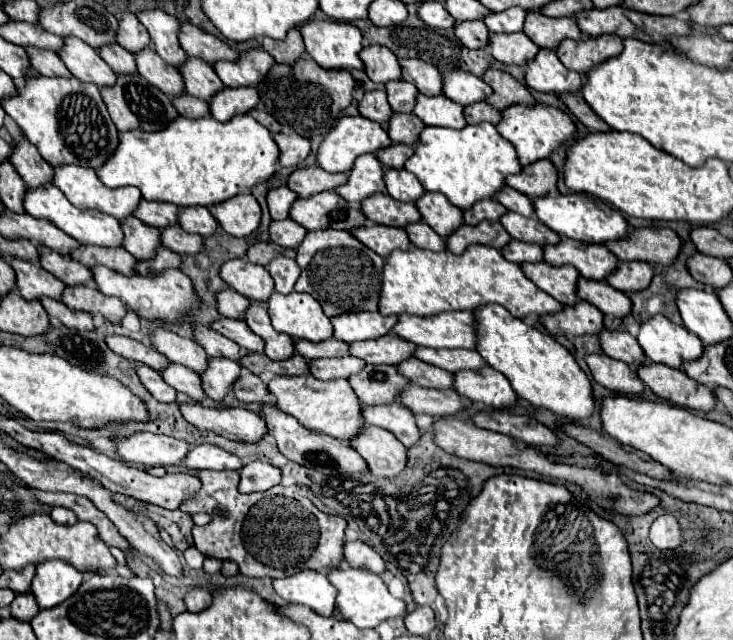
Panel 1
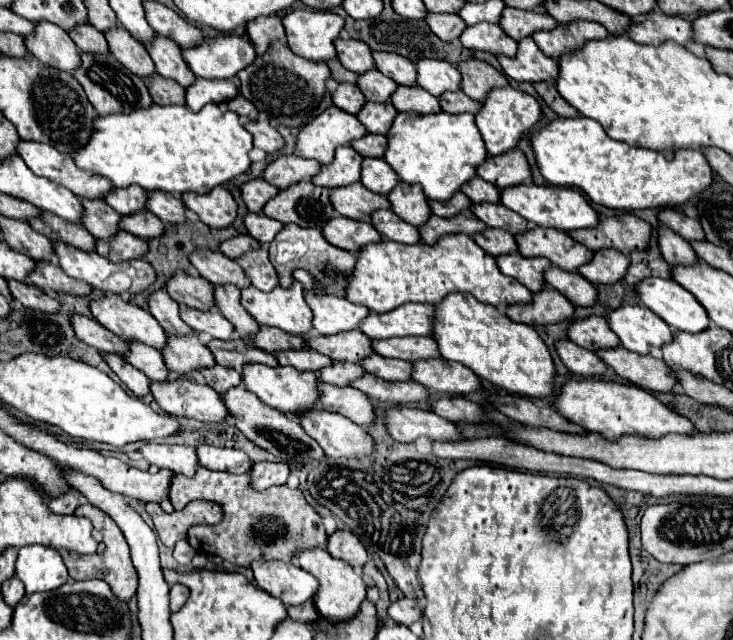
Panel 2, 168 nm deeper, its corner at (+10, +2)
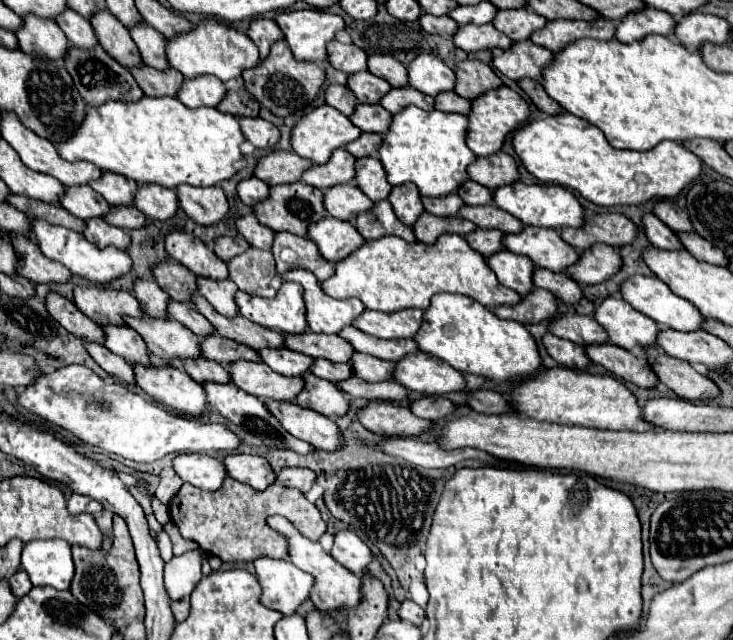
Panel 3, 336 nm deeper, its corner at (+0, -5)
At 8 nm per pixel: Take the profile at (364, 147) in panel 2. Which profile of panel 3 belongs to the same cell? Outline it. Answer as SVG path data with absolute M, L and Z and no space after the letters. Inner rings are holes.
M362 132L360 138L356 138L354 142L346 144L344 150L348 150L354 158L378 156L378 146L380 144L382 144L382 136L380 134L366 134L366 132Z

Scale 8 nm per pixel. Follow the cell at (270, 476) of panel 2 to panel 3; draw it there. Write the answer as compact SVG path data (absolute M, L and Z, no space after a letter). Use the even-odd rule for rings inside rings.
M282 468L278 472L276 482L286 488L298 488L300 492L306 494L312 488L312 484L316 482L316 474L308 468Z

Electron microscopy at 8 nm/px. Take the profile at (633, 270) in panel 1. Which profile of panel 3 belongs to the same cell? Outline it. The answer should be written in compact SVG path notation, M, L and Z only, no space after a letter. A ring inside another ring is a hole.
M594 244L590 250L584 250L578 258L578 264L566 268L566 274L578 284L600 284L620 270L620 254L614 246Z

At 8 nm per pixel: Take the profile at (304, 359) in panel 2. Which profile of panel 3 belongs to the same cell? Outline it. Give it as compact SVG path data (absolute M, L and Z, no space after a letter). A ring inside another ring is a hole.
M264 348L264 350L258 350L258 356L262 356L262 362L268 364L272 370L286 376L302 376L302 372L306 372L314 362L312 358L288 348L278 348L278 350Z

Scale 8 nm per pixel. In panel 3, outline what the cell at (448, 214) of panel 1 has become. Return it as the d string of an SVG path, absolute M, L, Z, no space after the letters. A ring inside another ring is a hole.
M414 184L394 186L388 200L390 200L398 220L404 222L406 226L412 226L418 220L418 216L422 214L422 210L424 210L422 202L420 202L420 192L418 192L418 188Z

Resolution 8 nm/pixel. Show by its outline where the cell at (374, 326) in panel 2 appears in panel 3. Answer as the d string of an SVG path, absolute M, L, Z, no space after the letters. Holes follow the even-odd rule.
M406 308L398 312L376 312L376 310L364 310L358 320L354 320L354 328L376 336L376 338L414 338L422 324L422 310L418 308Z

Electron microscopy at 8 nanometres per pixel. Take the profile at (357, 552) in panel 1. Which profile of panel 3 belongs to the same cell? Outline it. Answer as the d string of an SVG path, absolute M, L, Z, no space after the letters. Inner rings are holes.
M340 530L334 536L334 546L330 554L336 562L340 562L344 568L348 568L354 574L364 572L372 560L370 548L352 530Z

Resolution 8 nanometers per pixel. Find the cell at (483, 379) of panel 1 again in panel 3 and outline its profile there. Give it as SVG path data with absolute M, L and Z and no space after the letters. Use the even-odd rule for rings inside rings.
M414 352L414 356L398 360L394 366L394 380L408 390L430 396L458 392L466 386L458 370L426 352Z

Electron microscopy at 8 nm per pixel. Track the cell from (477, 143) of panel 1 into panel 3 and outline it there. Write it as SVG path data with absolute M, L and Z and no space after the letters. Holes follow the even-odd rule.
M406 106L402 112L392 116L388 132L384 132L382 146L378 148L380 162L386 170L386 180L392 186L412 182L418 186L422 196L444 196L454 192L466 178L466 166L476 160L476 154L466 146L466 116L464 114L450 114L450 112L426 112L416 106Z

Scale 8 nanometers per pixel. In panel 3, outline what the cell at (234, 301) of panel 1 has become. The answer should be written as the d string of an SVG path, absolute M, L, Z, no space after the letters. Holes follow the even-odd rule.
M166 260L166 262L158 262L152 268L152 276L158 282L158 286L172 298L178 302L190 302L190 296L194 292L198 292L196 288L196 278L194 274L184 268L182 264L178 264L176 260Z

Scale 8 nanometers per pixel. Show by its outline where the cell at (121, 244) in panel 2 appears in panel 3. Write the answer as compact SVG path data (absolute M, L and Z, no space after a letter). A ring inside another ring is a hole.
M86 220L86 228L84 228L84 236L96 244L98 248L106 248L106 246L116 246L118 250L126 250L124 246L128 246L130 238L128 232L116 226L110 226L104 220Z

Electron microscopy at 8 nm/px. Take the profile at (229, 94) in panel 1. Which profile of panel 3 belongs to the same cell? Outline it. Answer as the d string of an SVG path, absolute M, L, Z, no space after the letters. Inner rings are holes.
M198 76L182 82L178 100L188 108L216 106L226 94L224 84L216 76Z

